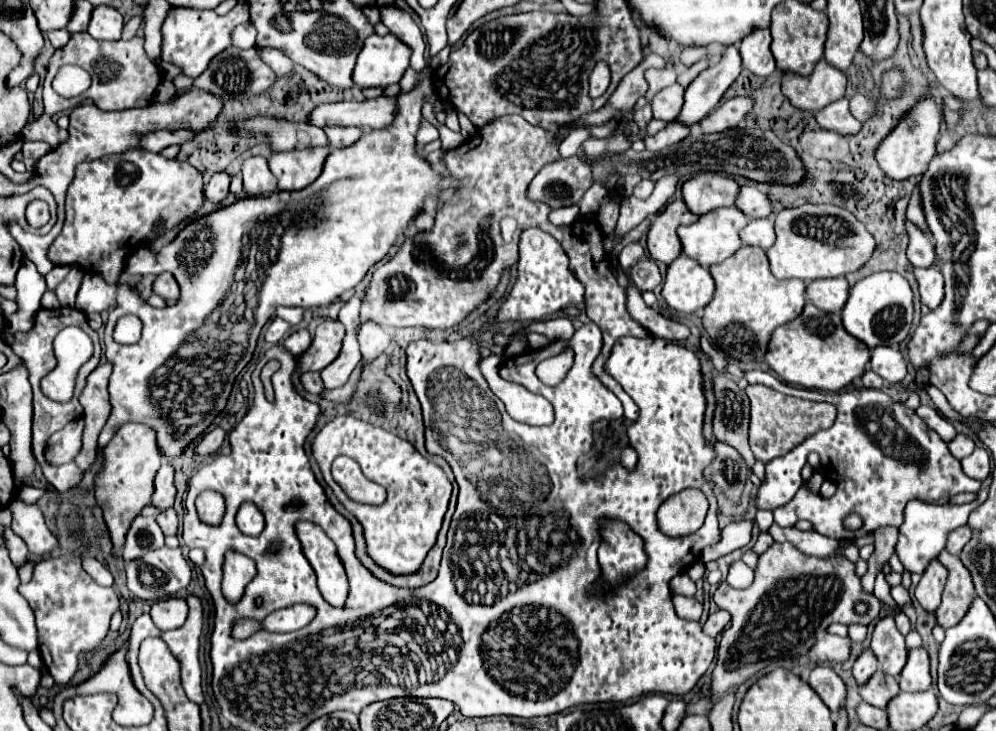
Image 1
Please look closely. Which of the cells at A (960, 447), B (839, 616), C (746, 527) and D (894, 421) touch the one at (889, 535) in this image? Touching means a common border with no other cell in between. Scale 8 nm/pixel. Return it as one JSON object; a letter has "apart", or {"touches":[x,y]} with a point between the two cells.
{"A":"apart","B":{"touches":[862,587]},"C":"apart","D":{"touches":[885,526]}}

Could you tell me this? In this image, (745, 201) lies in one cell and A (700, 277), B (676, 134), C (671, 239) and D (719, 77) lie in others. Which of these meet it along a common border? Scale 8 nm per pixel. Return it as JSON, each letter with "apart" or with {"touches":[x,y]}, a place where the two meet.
{"A":"apart","B":"apart","C":"apart","D":"apart"}

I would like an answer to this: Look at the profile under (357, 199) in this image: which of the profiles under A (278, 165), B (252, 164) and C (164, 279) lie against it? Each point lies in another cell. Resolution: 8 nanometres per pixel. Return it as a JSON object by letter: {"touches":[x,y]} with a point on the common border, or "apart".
{"A":{"touches":[313,182]},"B":{"touches":[263,194]},"C":{"touches":[176,282]}}

